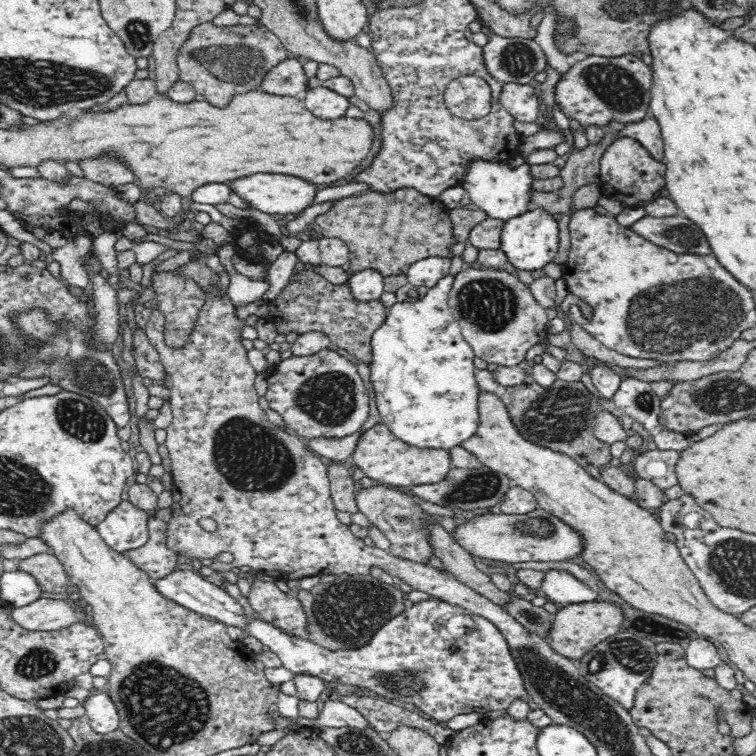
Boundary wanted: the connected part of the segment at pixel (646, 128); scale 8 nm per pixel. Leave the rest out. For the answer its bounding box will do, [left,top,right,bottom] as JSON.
[616,115,665,162]

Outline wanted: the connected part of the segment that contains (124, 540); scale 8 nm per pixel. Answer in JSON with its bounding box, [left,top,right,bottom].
[97,500,151,553]

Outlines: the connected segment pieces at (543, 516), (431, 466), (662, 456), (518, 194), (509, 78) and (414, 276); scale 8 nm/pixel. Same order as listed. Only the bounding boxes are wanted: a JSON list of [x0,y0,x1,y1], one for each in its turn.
[[450,508,582,562],[351,423,452,488],[629,448,680,491],[459,159,534,222],[476,17,547,85],[407,256,451,288]]

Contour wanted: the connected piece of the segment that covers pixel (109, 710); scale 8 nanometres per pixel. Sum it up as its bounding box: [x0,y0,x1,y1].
[82,693,119,735]

